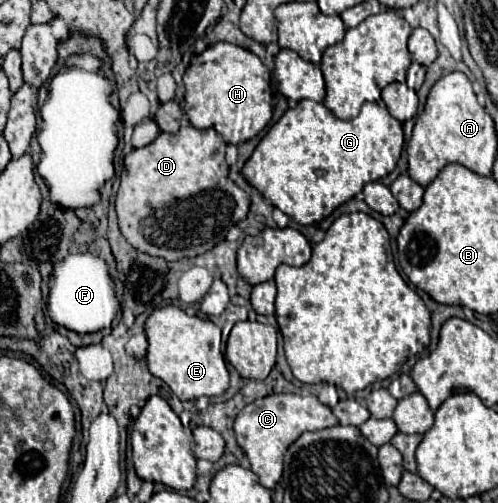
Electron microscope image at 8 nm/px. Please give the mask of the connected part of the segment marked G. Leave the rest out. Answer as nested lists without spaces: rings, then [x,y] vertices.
[[[303,99],[271,125],[241,169],[243,177],[299,225],[329,217],[365,183],[389,175],[403,151],[403,127],[387,107],[365,103],[355,119],[337,119],[323,103]]]

